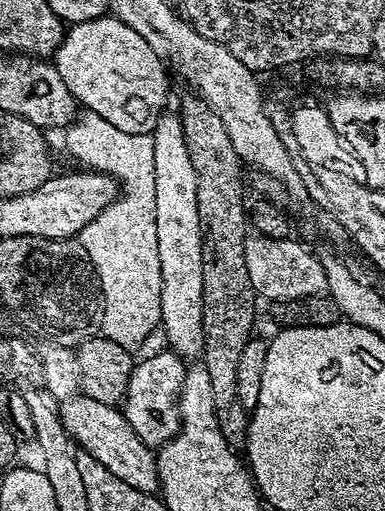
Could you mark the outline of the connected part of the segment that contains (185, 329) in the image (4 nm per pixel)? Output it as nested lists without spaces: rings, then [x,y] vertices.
[[[164,112],[160,114],[155,129],[150,133],[153,140],[153,184],[157,192],[157,256],[161,260],[161,316],[159,322],[161,323],[161,332],[167,337],[166,345],[174,350],[176,354],[182,356],[184,359],[190,360],[191,357],[202,355],[203,352],[203,265],[201,264],[201,224],[197,216],[197,171],[193,168],[193,160],[189,154],[189,144],[185,142],[185,132],[183,131],[183,124],[179,119],[178,113]]]

